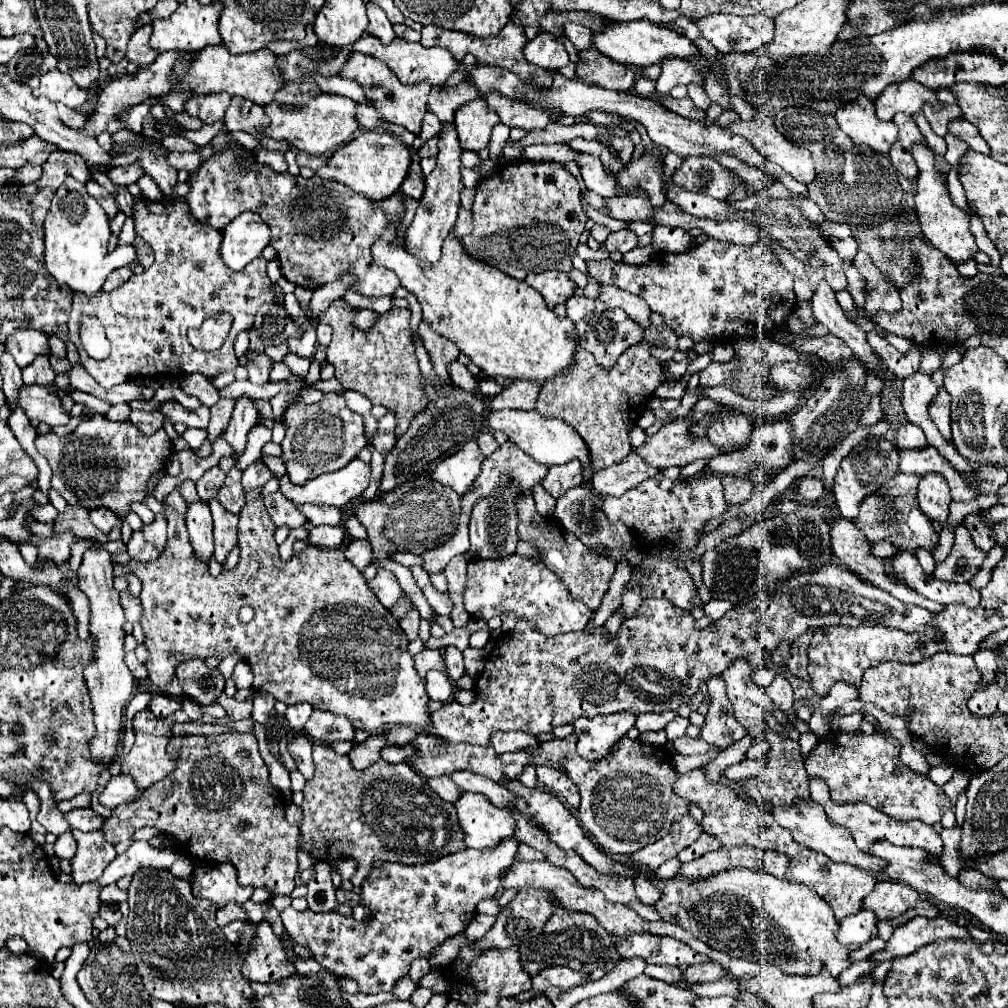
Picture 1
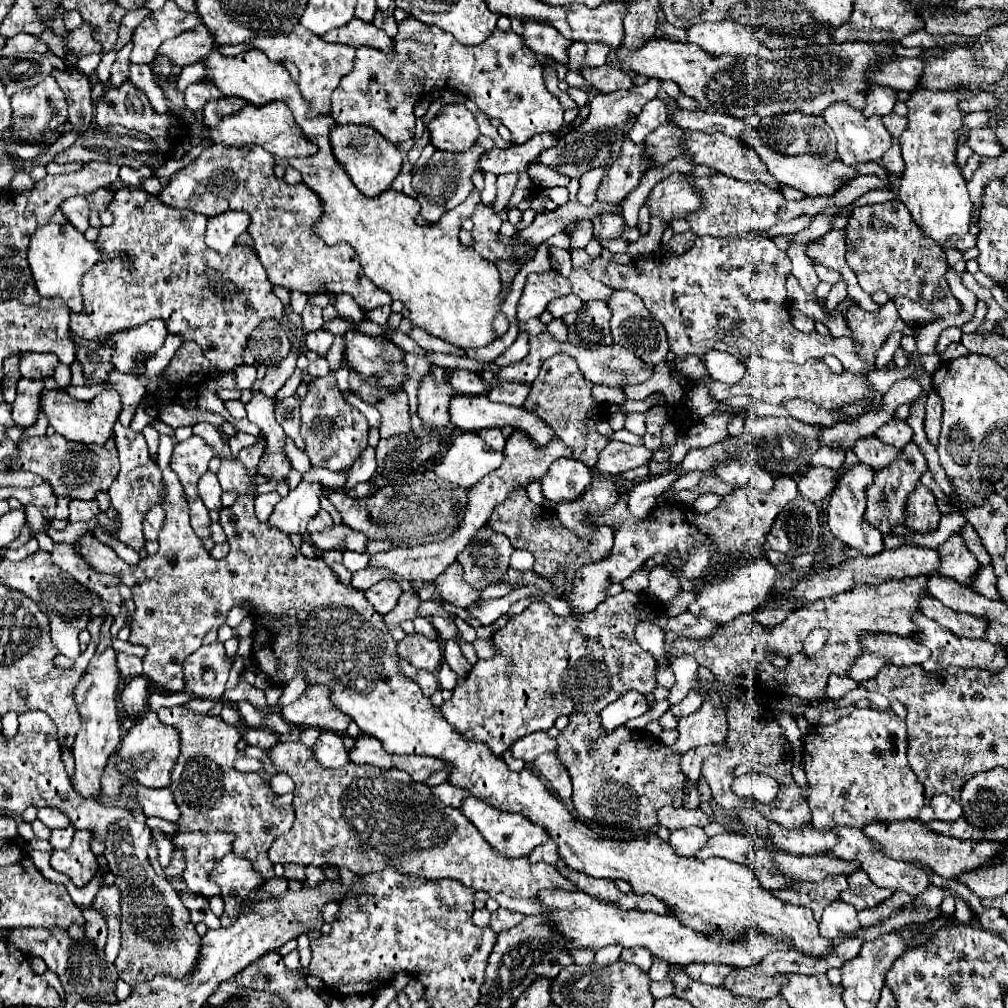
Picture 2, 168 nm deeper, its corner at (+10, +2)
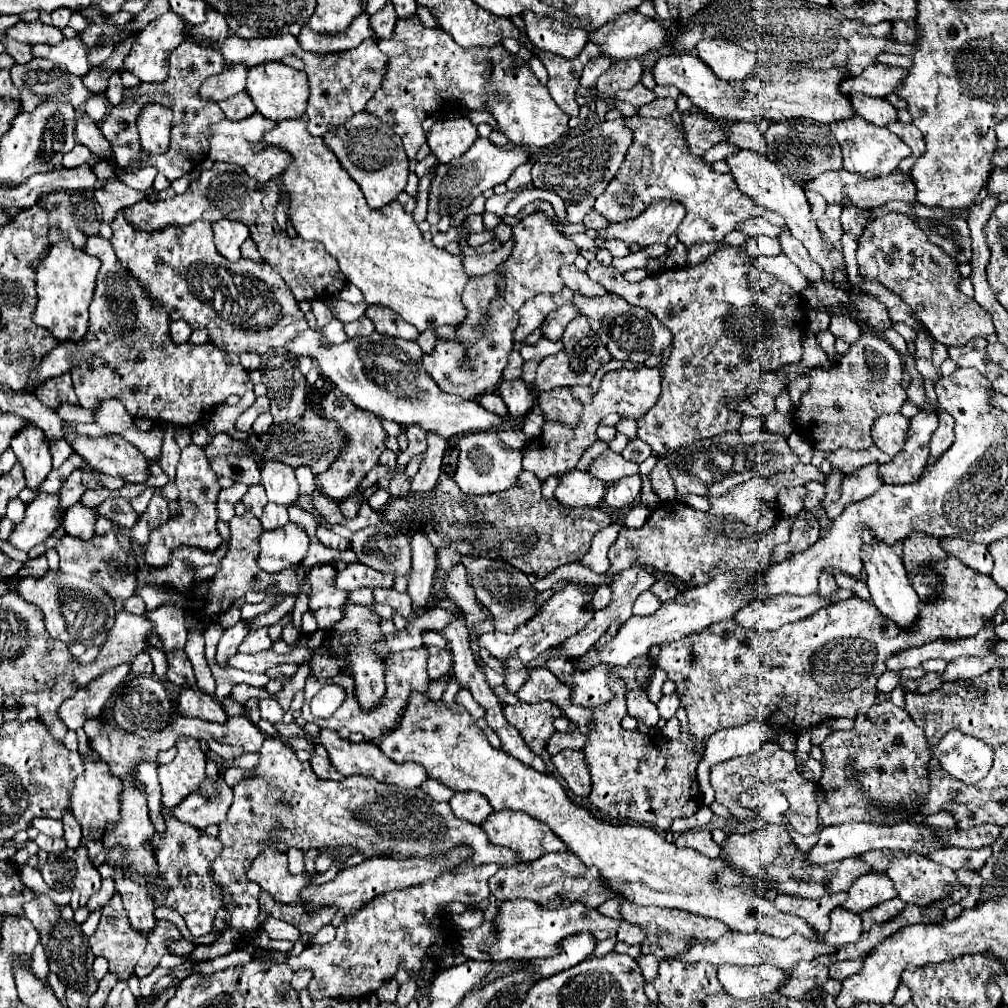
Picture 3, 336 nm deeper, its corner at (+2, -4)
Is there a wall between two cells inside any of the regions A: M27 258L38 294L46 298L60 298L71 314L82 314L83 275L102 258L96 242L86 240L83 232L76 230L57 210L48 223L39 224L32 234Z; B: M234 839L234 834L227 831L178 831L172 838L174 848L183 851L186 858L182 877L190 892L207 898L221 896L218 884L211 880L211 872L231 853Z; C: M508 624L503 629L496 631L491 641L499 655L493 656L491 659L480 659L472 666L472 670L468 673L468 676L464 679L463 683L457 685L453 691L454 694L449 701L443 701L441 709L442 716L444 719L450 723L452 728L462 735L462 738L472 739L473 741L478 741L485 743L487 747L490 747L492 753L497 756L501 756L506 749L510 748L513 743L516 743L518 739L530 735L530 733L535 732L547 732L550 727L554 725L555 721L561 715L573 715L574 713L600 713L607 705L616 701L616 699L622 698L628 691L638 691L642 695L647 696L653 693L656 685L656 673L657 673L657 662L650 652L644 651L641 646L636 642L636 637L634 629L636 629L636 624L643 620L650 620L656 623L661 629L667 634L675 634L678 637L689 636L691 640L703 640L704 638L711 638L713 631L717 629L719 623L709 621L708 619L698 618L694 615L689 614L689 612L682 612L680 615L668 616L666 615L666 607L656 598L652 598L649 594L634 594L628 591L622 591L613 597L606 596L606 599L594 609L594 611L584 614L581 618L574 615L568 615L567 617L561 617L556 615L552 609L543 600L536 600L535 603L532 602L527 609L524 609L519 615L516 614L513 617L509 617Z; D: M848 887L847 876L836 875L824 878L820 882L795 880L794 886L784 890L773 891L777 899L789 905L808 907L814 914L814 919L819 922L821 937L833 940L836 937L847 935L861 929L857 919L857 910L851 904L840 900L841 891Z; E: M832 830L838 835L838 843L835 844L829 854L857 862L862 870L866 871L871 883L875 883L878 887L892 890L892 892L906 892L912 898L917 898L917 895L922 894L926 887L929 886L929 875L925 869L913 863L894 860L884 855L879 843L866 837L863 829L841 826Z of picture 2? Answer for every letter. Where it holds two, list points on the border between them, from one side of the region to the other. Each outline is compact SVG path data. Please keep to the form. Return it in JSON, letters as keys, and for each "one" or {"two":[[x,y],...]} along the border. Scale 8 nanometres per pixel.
{"A":"one","B":"one","C":"one","D":{"two":[[838,899],[833,900],[822,911],[819,921]]},"E":"one"}

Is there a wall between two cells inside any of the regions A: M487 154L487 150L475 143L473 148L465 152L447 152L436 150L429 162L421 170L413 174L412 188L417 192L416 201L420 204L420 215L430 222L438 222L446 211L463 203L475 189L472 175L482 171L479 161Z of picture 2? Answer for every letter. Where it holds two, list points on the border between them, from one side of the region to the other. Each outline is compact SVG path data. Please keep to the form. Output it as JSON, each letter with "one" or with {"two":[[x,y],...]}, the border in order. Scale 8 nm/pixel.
{"A":"one"}

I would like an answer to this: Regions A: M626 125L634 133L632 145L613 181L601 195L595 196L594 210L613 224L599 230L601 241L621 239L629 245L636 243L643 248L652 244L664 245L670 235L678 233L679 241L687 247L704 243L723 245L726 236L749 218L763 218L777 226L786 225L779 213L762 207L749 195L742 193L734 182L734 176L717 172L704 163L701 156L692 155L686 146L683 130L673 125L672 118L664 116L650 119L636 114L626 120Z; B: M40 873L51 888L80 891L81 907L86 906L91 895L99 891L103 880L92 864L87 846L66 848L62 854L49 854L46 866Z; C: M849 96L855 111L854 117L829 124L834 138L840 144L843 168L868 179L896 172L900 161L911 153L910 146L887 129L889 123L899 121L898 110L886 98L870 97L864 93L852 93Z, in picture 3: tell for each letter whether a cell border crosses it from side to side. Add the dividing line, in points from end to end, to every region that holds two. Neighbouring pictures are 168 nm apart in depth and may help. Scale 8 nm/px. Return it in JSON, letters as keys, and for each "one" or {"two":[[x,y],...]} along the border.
{"A":{"two":[[612,223],[635,216],[654,199],[669,197],[677,200],[686,211],[678,232]]},"B":"one","C":{"two":[[855,114],[878,126],[886,127]]}}

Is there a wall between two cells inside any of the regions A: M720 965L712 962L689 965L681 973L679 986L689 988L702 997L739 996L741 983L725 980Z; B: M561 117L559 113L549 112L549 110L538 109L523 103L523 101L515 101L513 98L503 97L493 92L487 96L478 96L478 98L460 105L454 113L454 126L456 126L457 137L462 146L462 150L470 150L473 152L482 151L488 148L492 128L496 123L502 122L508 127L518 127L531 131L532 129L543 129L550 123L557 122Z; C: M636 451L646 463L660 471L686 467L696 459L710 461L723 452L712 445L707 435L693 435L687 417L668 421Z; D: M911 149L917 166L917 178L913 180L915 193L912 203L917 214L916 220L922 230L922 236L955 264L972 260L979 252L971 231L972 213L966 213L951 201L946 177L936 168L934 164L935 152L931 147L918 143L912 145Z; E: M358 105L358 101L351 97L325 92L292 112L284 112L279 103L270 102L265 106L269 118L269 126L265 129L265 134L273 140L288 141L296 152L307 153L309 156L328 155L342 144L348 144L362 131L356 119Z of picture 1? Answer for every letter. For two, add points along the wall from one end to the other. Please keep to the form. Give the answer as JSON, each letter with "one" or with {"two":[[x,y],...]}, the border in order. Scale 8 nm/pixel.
{"A":{"two":[[723,979],[691,984],[688,987]]},"B":{"two":[[483,96],[482,98],[495,110],[496,116],[500,120]]},"C":"one","D":"one","E":"one"}

